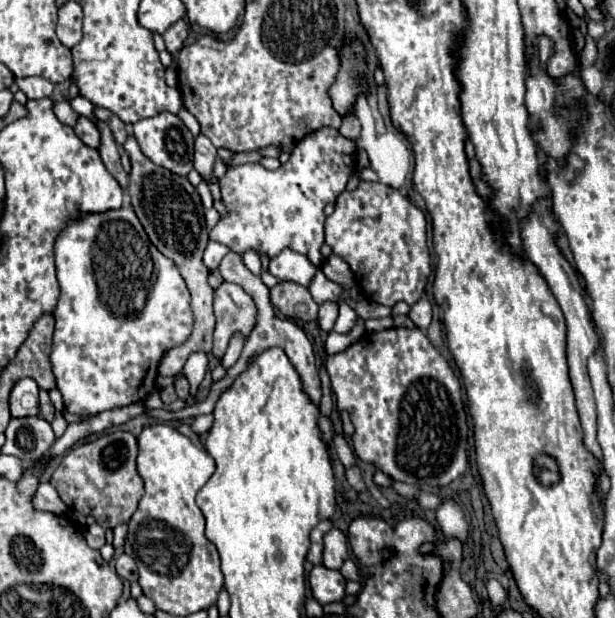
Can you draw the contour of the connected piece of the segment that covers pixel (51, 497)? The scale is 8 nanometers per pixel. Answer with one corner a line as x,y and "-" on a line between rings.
41,483
35,497
33,497
33,505
41,511
49,511
55,515
63,515
69,507
61,501
61,497
57,495
55,487
51,483

